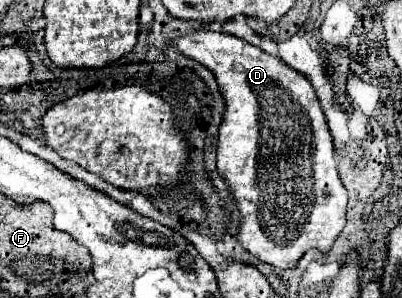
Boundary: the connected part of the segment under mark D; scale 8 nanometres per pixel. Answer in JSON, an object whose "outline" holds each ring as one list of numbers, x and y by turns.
{"outline":[[199,30,171,40,175,52,209,68,225,100,217,138,217,172,227,182,239,210,237,238,261,262,277,268,295,268,307,250,327,254,345,226,347,190,337,172,333,138,311,82,277,56,223,32]]}

